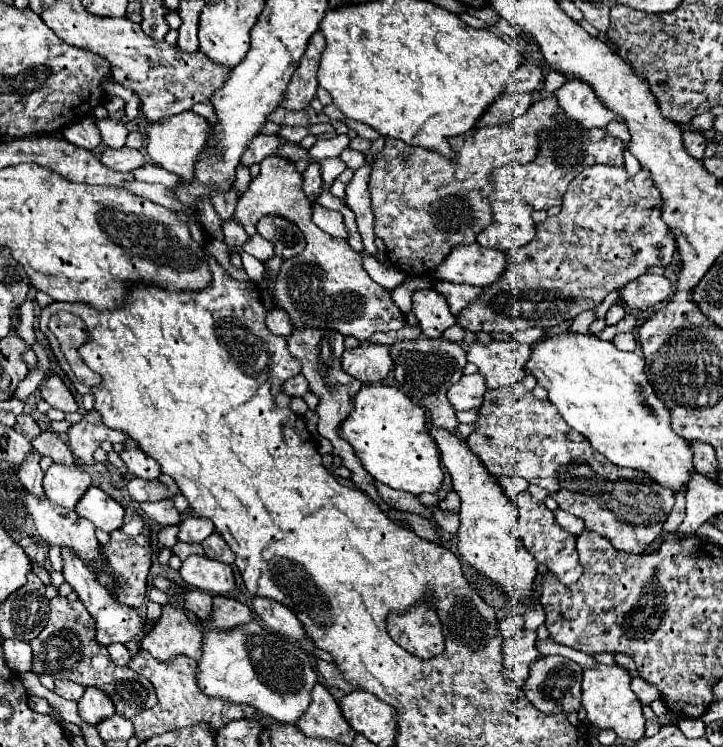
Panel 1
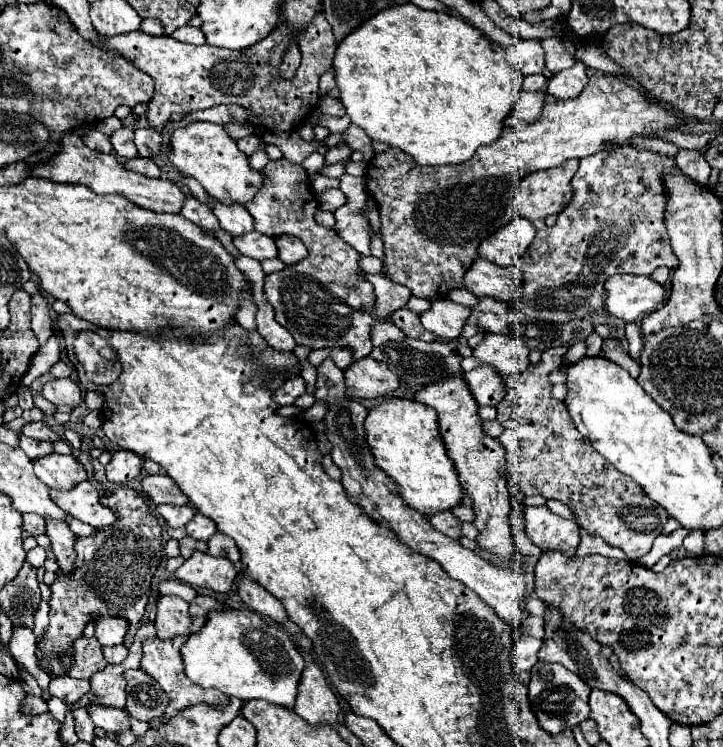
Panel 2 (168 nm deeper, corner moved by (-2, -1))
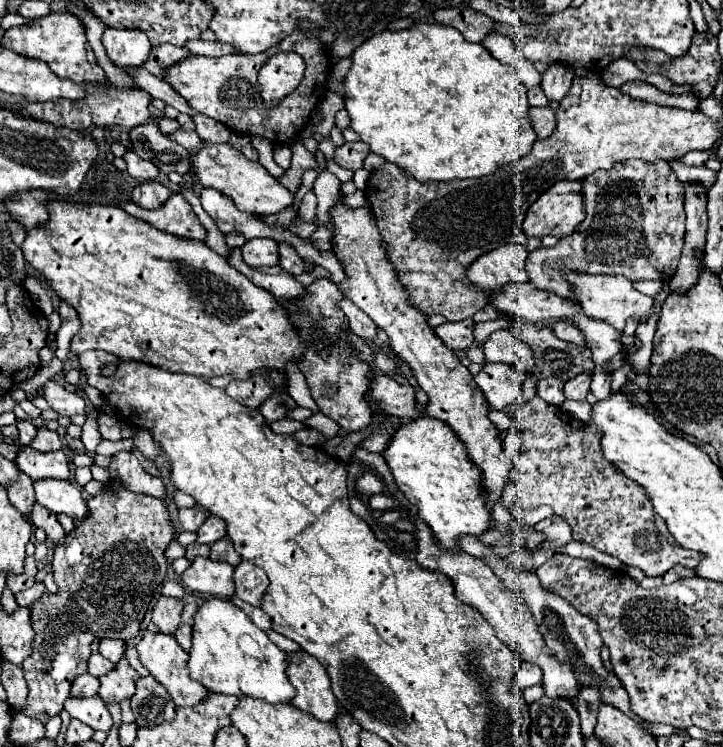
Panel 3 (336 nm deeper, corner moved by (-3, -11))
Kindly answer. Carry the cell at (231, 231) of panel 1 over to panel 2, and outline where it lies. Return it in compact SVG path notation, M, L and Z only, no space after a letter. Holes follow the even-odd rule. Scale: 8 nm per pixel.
M208 197L208 205L212 213L218 217L224 231L230 235L244 235L254 229L254 219L246 211L244 205L224 205L222 201L216 201L214 197Z

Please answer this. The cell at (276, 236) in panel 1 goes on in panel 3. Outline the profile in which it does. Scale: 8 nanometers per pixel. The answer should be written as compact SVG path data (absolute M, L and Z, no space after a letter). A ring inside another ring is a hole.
M285 241L279 243L279 265L291 275L299 275L305 269L305 263L303 263L301 255L295 251L293 245L289 245Z

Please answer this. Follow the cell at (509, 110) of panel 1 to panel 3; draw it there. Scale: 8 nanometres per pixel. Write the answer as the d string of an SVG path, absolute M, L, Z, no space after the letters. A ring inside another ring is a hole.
M531 107L531 121L537 133L537 139L545 139L555 131L555 113L549 107Z

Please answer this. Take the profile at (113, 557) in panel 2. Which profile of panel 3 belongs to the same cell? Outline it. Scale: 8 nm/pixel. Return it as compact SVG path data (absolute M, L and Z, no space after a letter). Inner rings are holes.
M107 483L101 495L89 497L89 519L77 523L75 531L65 537L61 547L53 553L53 577L59 587L57 593L45 593L31 607L31 623L37 633L33 641L33 653L23 663L25 681L29 685L29 697L23 713L47 723L49 717L63 711L63 703L69 697L71 683L77 675L87 673L89 645L93 639L123 639L137 637L149 601L157 587L165 581L167 557L165 549L173 539L173 527L169 523L169 511L165 503L151 495L141 495L123 489L119 483Z

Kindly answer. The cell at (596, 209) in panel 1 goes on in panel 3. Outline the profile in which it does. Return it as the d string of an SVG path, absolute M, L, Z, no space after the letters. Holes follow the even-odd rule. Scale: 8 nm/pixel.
M625 161L625 163L615 163L611 169L607 171L595 171L593 175L583 179L583 205L585 205L585 219L583 223L567 237L561 237L559 243L555 247L539 247L535 251L529 253L527 257L527 273L529 273L529 281L533 287L541 289L541 291L549 291L549 293L557 293L563 299L569 301L577 301L575 291L571 287L571 283L565 279L565 275L561 273L561 269L569 269L575 273L587 273L587 275L623 275L631 281L643 281L643 279L655 279L655 281L671 281L677 273L677 265L681 259L681 249L683 249L683 235L685 235L685 211L683 211L683 183L677 179L677 175L673 173L669 161L661 161L661 163L645 163L645 161Z

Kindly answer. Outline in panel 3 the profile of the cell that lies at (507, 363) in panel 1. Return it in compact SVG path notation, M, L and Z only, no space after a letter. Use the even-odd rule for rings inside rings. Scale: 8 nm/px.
M507 329L491 333L483 345L483 353L485 363L509 363L513 367L519 367L523 373L529 373L535 365L529 347Z

